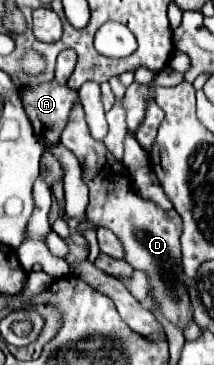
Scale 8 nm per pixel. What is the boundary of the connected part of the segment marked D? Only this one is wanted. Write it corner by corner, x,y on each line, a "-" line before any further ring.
82,106
74,108
74,120
66,126
60,140
82,164
82,176
90,188
90,204
86,208
88,220
94,220
98,226
110,228
126,248
126,262
136,270
144,270
150,276
150,298
160,306
162,314
174,322
176,326
184,328
186,320
192,318
190,300
186,292
186,274
180,266
180,228
182,220
178,212
162,212
156,204
142,200
132,184
128,170
118,164
106,150
106,146
94,140
86,128

